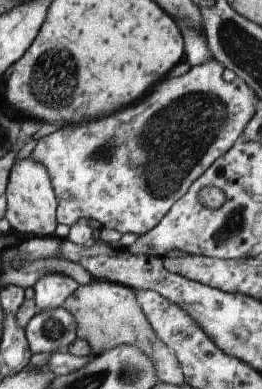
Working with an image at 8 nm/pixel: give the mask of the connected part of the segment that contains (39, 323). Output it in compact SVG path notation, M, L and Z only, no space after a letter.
M63 306L54 310L38 310L25 326L32 353L68 349L77 340L77 321Z

